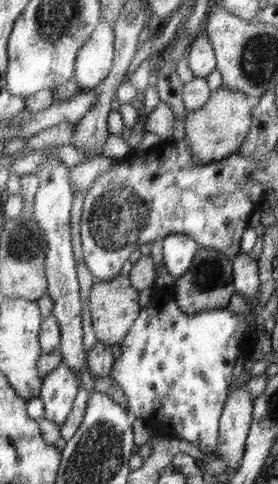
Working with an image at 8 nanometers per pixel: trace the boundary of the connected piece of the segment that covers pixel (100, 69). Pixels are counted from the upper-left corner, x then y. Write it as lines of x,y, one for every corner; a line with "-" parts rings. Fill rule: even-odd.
103,18
91,39
79,51
75,78
80,89
93,89
104,80
113,67
115,33

